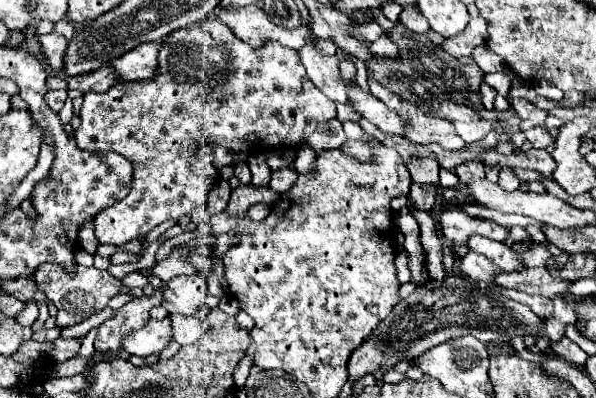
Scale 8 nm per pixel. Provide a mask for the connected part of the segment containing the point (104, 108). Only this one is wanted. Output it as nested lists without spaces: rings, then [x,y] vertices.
[[[203,19],[175,29],[163,39],[159,67],[155,69],[153,79],[121,81],[107,93],[85,93],[81,107],[83,121],[75,131],[77,147],[83,151],[115,151],[125,155],[133,165],[129,195],[95,215],[95,237],[99,243],[125,245],[127,241],[147,235],[165,219],[177,221],[183,215],[191,215],[197,207],[203,207],[209,191],[219,179],[219,171],[213,167],[215,147],[226,147],[231,153],[248,152],[249,155],[299,147],[299,143],[303,145],[319,125],[333,117],[335,103],[307,79],[297,51],[277,41],[251,47],[217,19]]]

